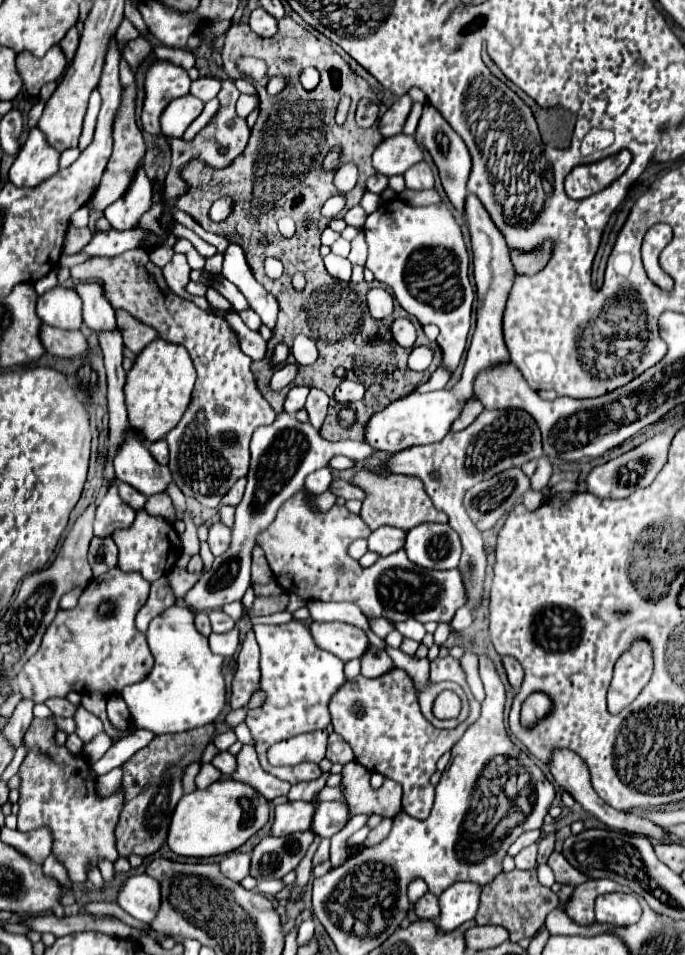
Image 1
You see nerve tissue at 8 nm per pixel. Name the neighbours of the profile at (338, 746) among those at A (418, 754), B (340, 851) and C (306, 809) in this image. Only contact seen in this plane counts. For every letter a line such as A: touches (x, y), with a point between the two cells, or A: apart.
A: touches (347, 742)
B: apart
C: apart

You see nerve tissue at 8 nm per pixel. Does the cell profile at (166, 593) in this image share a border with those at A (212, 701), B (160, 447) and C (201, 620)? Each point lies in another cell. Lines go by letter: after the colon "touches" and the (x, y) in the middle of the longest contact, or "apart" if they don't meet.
A: touches (158, 614)
B: apart
C: apart

